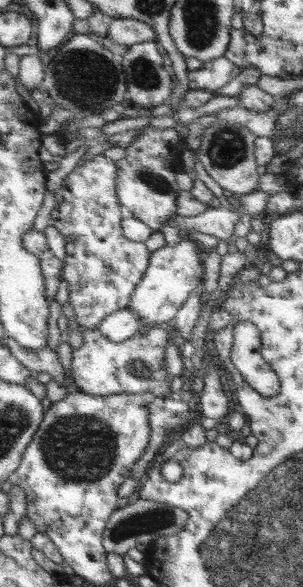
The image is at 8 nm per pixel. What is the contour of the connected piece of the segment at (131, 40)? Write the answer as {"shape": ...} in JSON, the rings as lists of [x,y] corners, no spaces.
{"shape":[[[115,18],[109,20],[109,23],[110,32],[107,37],[121,45],[131,47],[159,39],[157,30],[147,22],[141,22],[137,19]]]}

